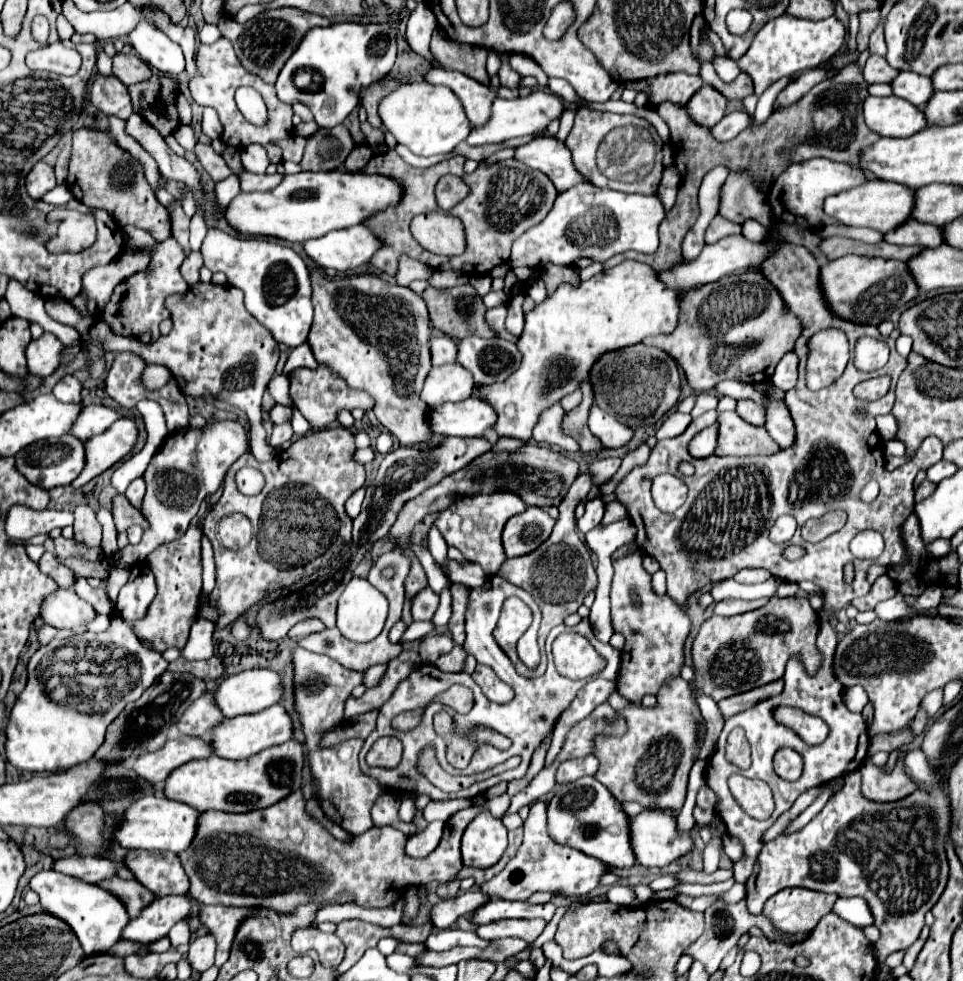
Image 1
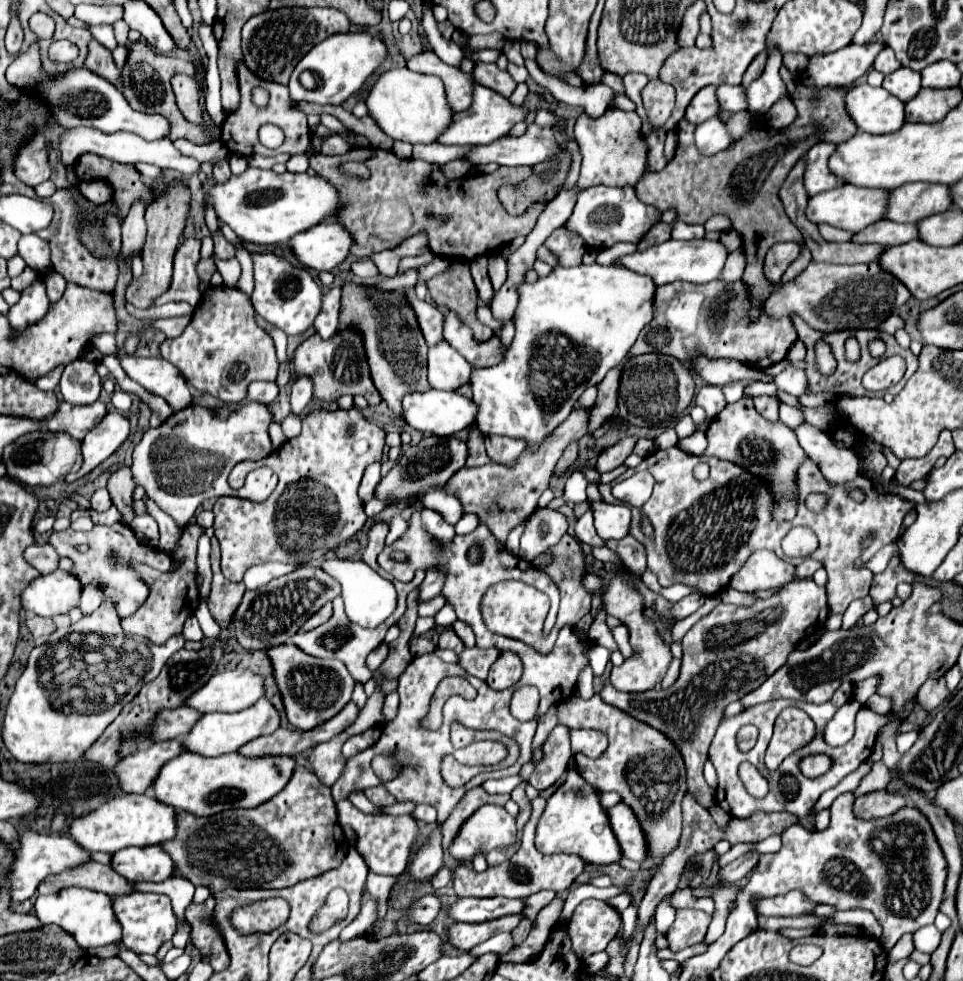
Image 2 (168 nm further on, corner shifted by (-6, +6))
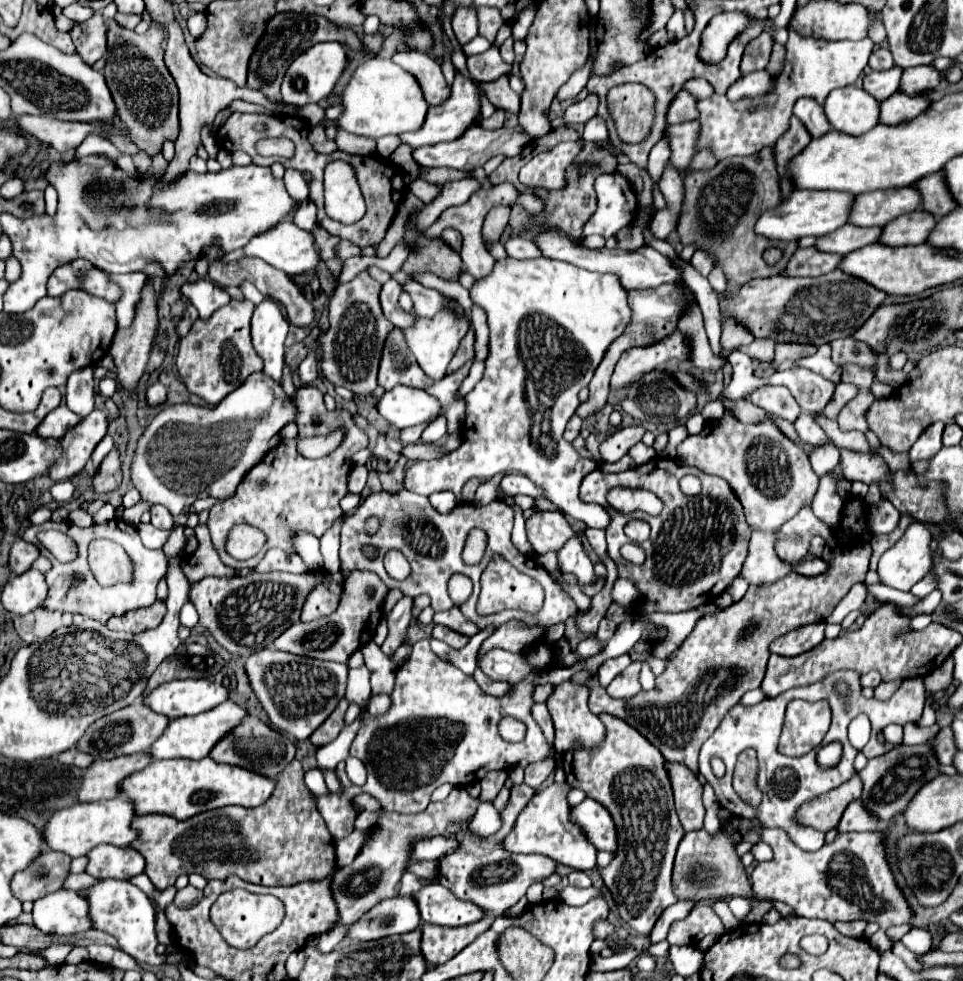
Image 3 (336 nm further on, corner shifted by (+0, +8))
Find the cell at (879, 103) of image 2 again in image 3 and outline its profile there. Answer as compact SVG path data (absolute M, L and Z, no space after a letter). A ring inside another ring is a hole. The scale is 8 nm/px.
M850 85L834 89L824 101L824 113L832 129L862 135L878 123L878 101L864 89Z

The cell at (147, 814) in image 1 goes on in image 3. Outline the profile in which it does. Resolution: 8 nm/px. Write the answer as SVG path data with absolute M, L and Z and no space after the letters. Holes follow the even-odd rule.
M114 797L108 801L100 801L98 805L70 805L66 809L56 811L44 825L42 837L48 849L62 851L70 857L82 857L86 855L94 845L110 843L116 847L128 847L130 841L134 841L134 829L130 827L130 821L134 819L134 805L122 797Z

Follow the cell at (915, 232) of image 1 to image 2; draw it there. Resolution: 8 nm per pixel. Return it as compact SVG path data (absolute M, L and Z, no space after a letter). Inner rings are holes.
M888 219L872 223L872 227L866 227L864 231L858 231L854 235L856 243L880 243L880 245L902 245L914 239L920 239L916 223L894 223Z

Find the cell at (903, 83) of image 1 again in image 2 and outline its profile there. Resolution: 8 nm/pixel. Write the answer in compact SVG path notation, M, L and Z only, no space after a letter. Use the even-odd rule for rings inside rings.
M900 67L898 71L884 77L882 87L906 103L908 99L914 99L918 95L918 91L922 89L920 81L922 81L922 75L918 71L913 71L908 67Z

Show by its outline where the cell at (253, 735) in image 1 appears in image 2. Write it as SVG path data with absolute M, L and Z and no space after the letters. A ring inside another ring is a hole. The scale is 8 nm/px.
M260 699L256 701L254 707L248 707L244 711L232 713L232 715L224 715L224 713L208 713L200 719L200 723L196 723L192 727L192 731L188 733L188 737L184 739L184 747L186 751L192 753L200 753L200 755L208 755L208 757L218 757L224 753L232 753L238 751L242 745L246 745L248 741L262 737L262 735L272 735L276 729L280 727L280 715L274 709L274 705L268 699Z

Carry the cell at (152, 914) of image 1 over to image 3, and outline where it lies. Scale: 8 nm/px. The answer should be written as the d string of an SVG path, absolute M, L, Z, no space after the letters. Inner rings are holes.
M102 879L96 885L84 889L80 893L88 901L88 915L94 925L94 929L104 931L118 939L120 949L132 955L140 963L148 965L164 965L166 955L156 953L156 931L154 931L154 907L144 891L140 891L130 881L118 881L118 879Z

